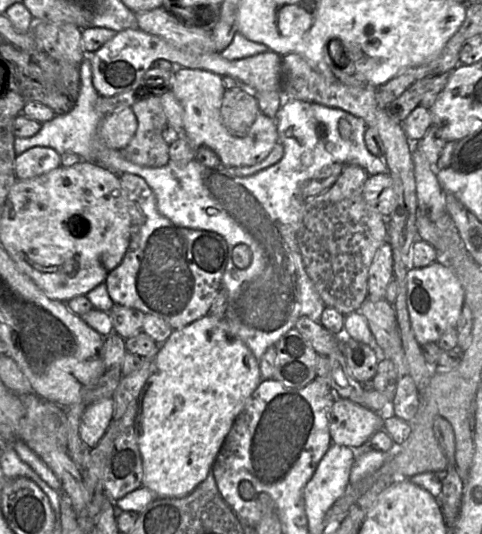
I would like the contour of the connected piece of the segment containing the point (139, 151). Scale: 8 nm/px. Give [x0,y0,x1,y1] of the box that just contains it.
[120,96,169,168]

